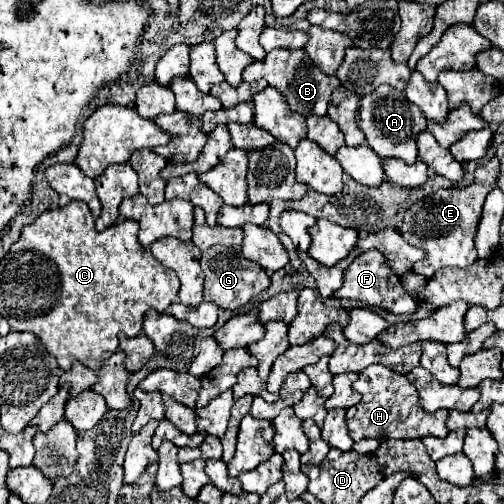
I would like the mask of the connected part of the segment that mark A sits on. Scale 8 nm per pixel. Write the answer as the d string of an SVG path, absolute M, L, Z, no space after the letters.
M378 86L374 92L366 94L362 98L360 110L358 110L358 124L366 134L366 144L382 158L400 158L408 164L414 164L418 158L416 150L416 136L426 130L426 118L412 104L404 92L392 88L392 86Z

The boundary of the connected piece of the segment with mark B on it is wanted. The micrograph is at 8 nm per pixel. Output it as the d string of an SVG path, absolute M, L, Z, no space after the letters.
M270 50L264 56L264 60L252 62L242 74L244 82L256 82L260 78L268 80L268 84L284 96L286 104L290 104L290 108L294 112L300 112L304 118L306 116L324 116L328 110L330 94L340 86L340 80L336 76L324 76L320 72L320 68L316 68L316 64L312 64L306 50Z

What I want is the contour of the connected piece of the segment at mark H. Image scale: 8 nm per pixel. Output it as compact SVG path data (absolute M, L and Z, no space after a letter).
M372 364L360 378L354 382L354 390L362 394L362 402L358 406L348 408L346 422L352 434L352 440L362 438L376 438L376 440L390 440L390 438L424 438L424 436L446 436L450 430L446 426L448 410L438 410L434 414L424 412L420 408L420 396L410 380L404 374L392 372L384 364Z

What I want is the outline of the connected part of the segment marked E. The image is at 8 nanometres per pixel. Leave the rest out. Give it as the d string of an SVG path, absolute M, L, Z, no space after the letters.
M492 158L488 164L478 166L474 172L474 182L466 188L440 188L432 196L426 196L424 200L418 200L408 208L402 222L402 236L412 246L422 246L428 256L422 262L416 262L412 270L416 274L422 274L426 278L432 278L440 268L466 268L478 260L476 246L474 246L474 234L480 222L482 204L490 190L496 188L496 180L500 174L500 160Z

